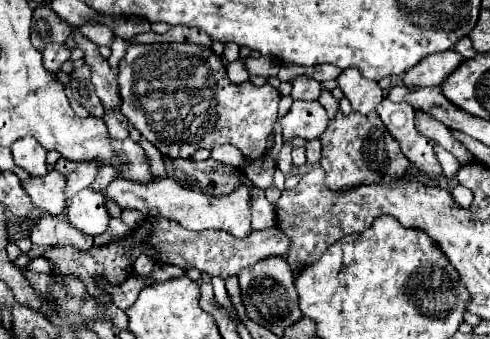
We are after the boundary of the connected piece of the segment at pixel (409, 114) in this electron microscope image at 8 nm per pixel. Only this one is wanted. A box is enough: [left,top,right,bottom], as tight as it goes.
[375,98,441,176]

